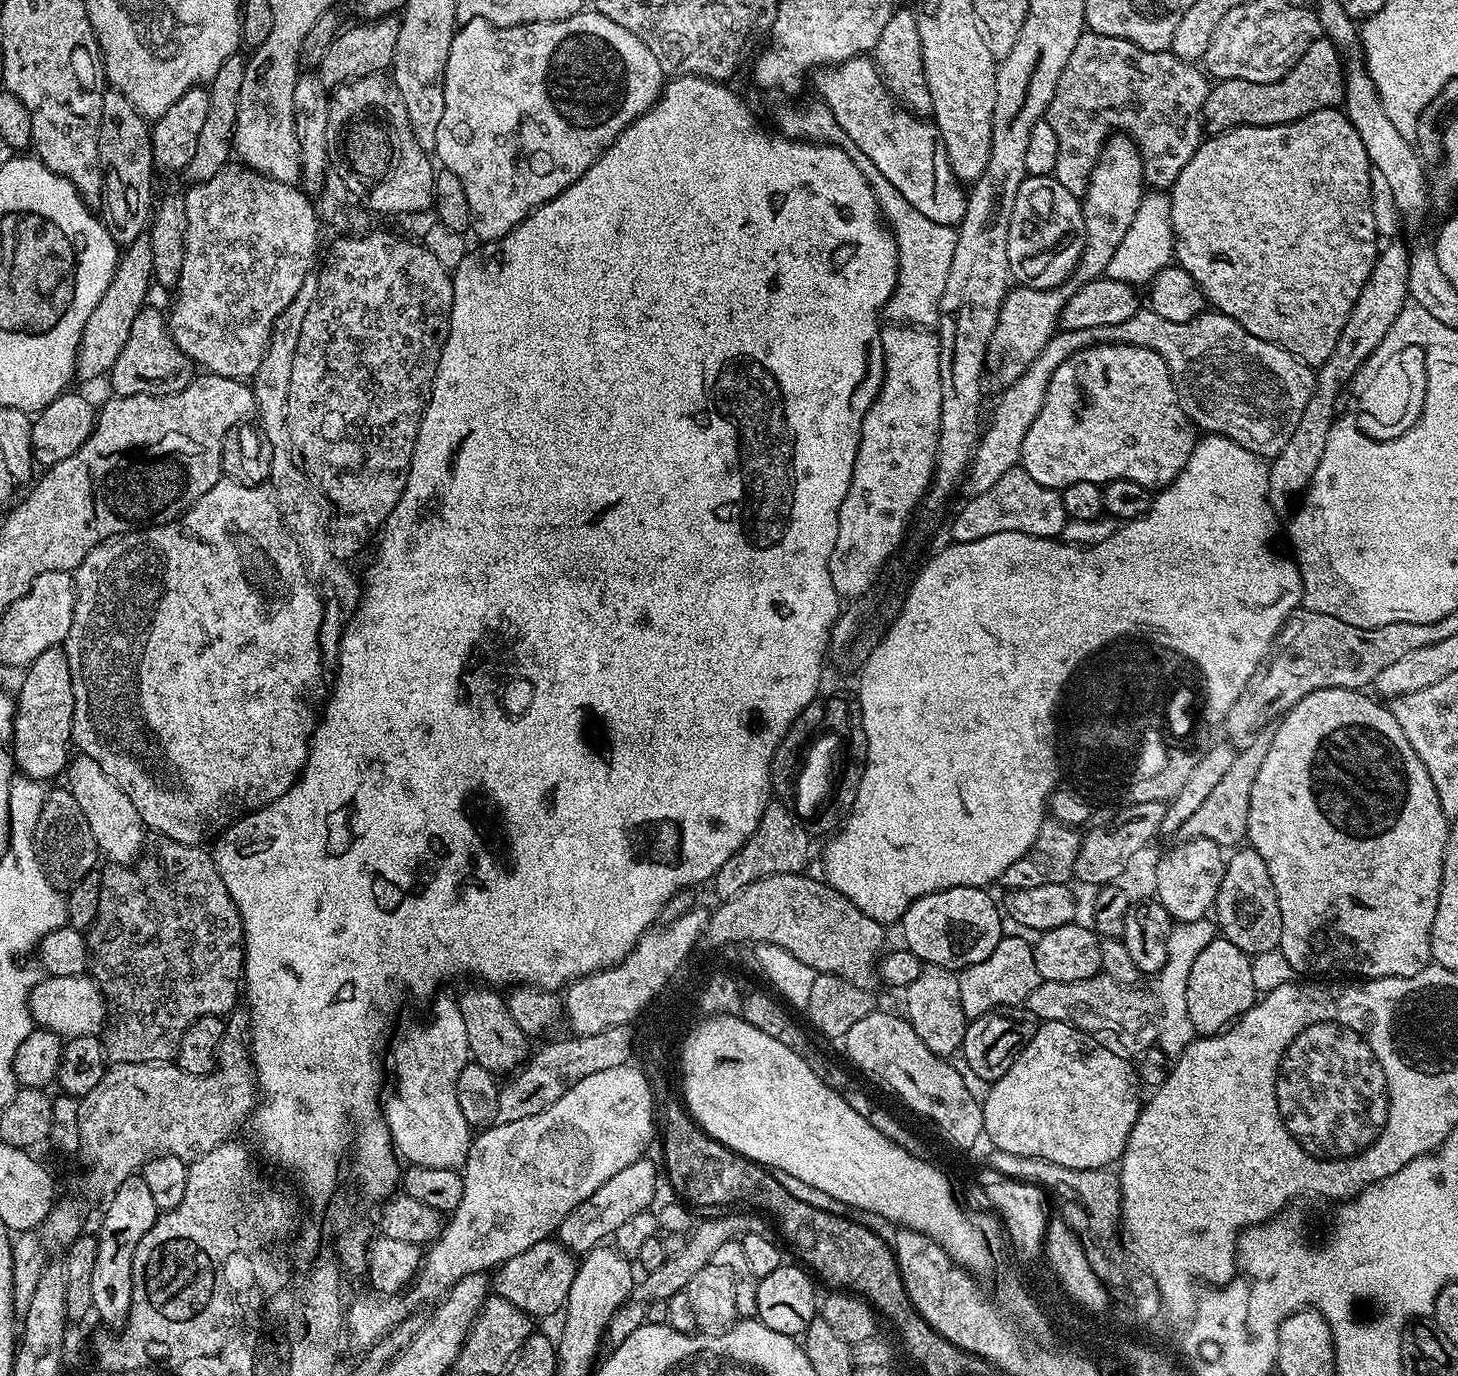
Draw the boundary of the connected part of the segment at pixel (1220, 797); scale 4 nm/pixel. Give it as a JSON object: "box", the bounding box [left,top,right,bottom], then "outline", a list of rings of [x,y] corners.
{"box":[1178,731,1272,850],"outline":[[[1257,731],[1252,741],[1237,751],[1234,766],[1230,766],[1227,774],[1219,780],[1218,786],[1214,786],[1212,793],[1206,797],[1206,802],[1202,802],[1202,807],[1190,818],[1186,818],[1186,822],[1182,822],[1178,833],[1181,841],[1210,838],[1210,842],[1214,842],[1219,848],[1232,850],[1247,837],[1250,790],[1254,786],[1254,778],[1258,778],[1258,769],[1261,768],[1272,741],[1272,732],[1264,731]]]}

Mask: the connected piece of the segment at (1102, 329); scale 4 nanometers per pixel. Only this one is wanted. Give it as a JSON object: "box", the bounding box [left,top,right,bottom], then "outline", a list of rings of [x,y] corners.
{"box":[962,310,1317,498],"outline":[[[1141,310],[1134,314],[1134,318],[1126,318],[1126,322],[1118,322],[1118,326],[1098,326],[1090,330],[1070,330],[1069,332],[1060,330],[1050,338],[1050,342],[1046,344],[1042,354],[1038,354],[1038,358],[1034,358],[1034,362],[1030,362],[1030,366],[1022,374],[1022,378],[1018,378],[1013,384],[1007,385],[1001,391],[1004,393],[1001,394],[1000,401],[997,402],[996,409],[992,412],[992,421],[989,424],[987,421],[986,427],[981,431],[980,440],[976,443],[976,453],[972,456],[972,465],[968,468],[968,475],[963,481],[962,492],[965,492],[963,494],[965,497],[971,498],[978,494],[986,494],[986,490],[990,490],[990,486],[994,486],[994,482],[998,482],[998,478],[1002,478],[1002,474],[1006,474],[1010,469],[1019,465],[1022,438],[1026,438],[1026,430],[1030,430],[1030,426],[1034,426],[1034,418],[1038,418],[1038,414],[1042,410],[1042,402],[1046,402],[1046,390],[1050,386],[1050,378],[1054,374],[1054,370],[1058,370],[1058,366],[1062,366],[1062,362],[1066,362],[1066,358],[1070,358],[1078,350],[1092,347],[1093,344],[1133,344],[1134,346],[1142,346],[1143,348],[1154,350],[1166,362],[1166,366],[1172,375],[1172,380],[1176,383],[1176,394],[1180,398],[1180,405],[1184,407],[1184,412],[1197,429],[1203,430],[1208,434],[1230,438],[1234,442],[1238,442],[1238,446],[1246,446],[1246,450],[1250,450],[1254,454],[1265,458],[1276,456],[1286,447],[1286,442],[1290,442],[1290,437],[1294,435],[1294,430],[1298,430],[1298,421],[1302,419],[1302,410],[1306,410],[1306,402],[1310,402],[1311,392],[1315,389],[1316,384],[1317,373],[1309,365],[1304,364],[1298,359],[1297,356],[1290,355],[1286,350],[1282,350],[1276,344],[1266,342],[1262,338],[1254,338],[1254,334],[1250,334],[1245,328],[1238,326],[1238,322],[1234,322],[1234,318],[1224,316],[1221,312],[1215,310],[1205,310],[1200,315],[1195,316],[1190,322],[1166,322],[1166,318],[1162,318],[1162,314],[1151,310]]]}

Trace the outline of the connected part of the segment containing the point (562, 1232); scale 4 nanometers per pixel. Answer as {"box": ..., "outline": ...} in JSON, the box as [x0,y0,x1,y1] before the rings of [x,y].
{"box":[558,1158,658,1254],"outline":[[[648,1158],[635,1160],[630,1162],[630,1166],[626,1166],[626,1170],[618,1170],[618,1174],[602,1182],[602,1186],[598,1186],[598,1190],[594,1190],[594,1194],[590,1194],[586,1202],[574,1206],[574,1210],[566,1214],[558,1229],[559,1242],[573,1253],[583,1254],[607,1241],[604,1239],[607,1236],[609,1239],[616,1233],[618,1226],[622,1226],[622,1222],[629,1218],[634,1218],[634,1214],[649,1211],[653,1207],[652,1199],[656,1196],[656,1172],[658,1176],[657,1165],[655,1168]]]}

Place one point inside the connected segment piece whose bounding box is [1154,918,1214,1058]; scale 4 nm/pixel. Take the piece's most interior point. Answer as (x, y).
(1175, 1031)

